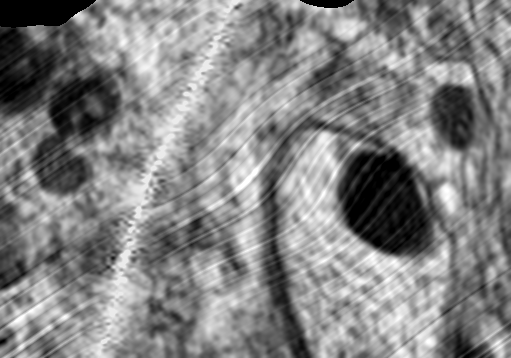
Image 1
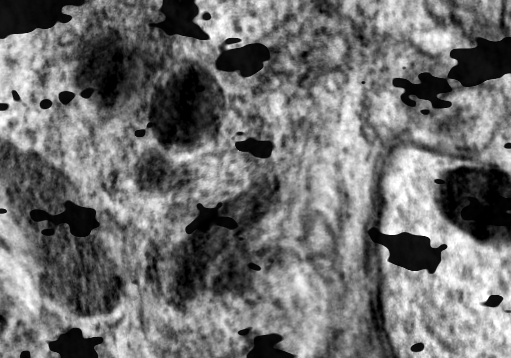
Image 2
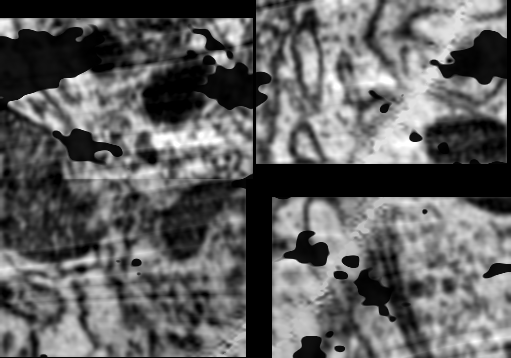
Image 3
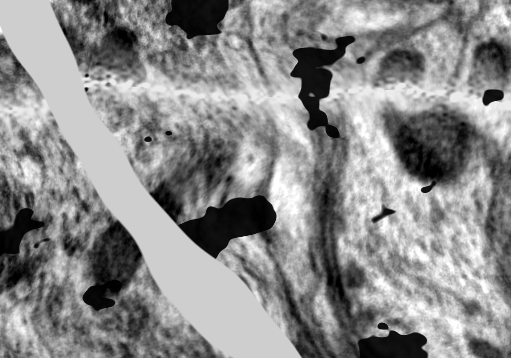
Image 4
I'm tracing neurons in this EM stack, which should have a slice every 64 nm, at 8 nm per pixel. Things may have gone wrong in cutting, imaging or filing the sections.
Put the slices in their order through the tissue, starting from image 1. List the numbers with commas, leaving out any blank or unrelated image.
1, 2, 3, 4

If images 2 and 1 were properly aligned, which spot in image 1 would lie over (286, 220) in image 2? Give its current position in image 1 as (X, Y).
(175, 213)

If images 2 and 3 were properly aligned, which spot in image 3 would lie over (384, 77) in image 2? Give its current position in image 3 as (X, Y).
(365, 32)

